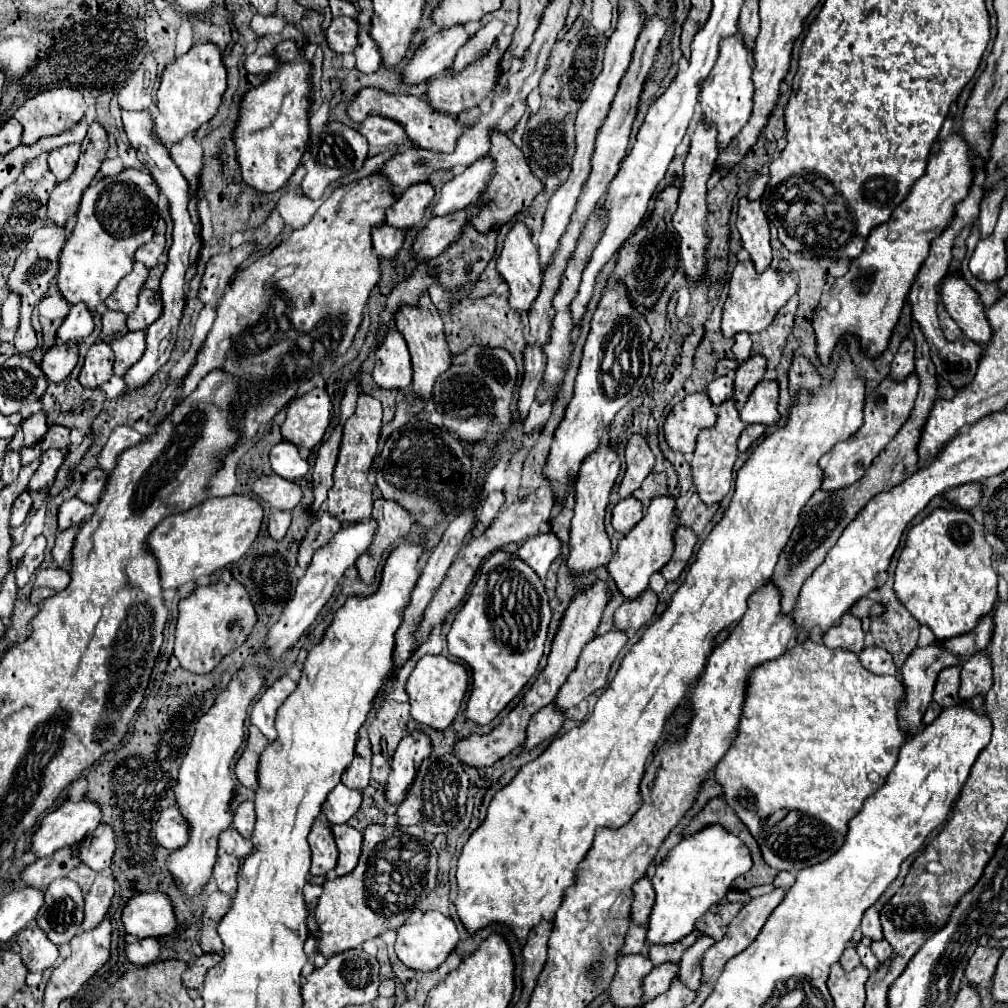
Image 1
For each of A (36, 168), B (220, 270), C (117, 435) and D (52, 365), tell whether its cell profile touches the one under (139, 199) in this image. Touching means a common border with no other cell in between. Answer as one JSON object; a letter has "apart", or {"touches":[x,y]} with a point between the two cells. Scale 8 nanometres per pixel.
{"A":"apart","B":"apart","C":"apart","D":{"touches":[68,342]}}

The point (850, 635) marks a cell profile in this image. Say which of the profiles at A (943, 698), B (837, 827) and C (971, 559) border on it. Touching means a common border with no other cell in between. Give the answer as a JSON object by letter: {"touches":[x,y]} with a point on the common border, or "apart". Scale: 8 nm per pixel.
{"A":"apart","B":{"touches":[840,647]},"C":"apart"}

